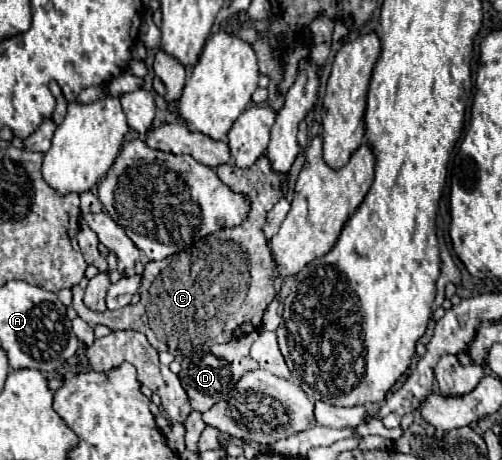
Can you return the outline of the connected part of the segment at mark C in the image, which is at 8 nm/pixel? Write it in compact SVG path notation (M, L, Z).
M261 155L257 159L257 163L253 167L247 167L247 169L239 169L233 163L223 163L223 165L217 165L215 171L225 185L231 185L231 189L245 191L249 195L251 213L245 219L245 223L239 227L233 227L233 229L221 229L219 233L211 233L203 241L197 241L197 243L203 243L203 249L199 249L197 253L183 251L183 253L175 253L171 257L165 257L163 261L149 261L145 265L145 271L143 271L143 279L141 279L141 287L139 287L141 299L137 305L125 305L123 309L106 310L103 313L83 307L83 309L77 309L77 315L81 319L85 319L91 327L103 324L109 327L111 331L119 331L119 329L141 331L147 335L149 343L157 351L159 351L161 333L163 333L165 343L167 343L167 351L175 357L187 357L187 353L205 349L207 345L233 341L237 337L243 337L243 335L259 329L259 325L263 321L263 313L275 297L275 291L273 291L273 257L271 257L271 249L267 247L267 241L263 235L263 225L265 225L265 217L267 217L269 209L283 197L285 175L275 173L271 169L271 161L267 159L267 155Z

